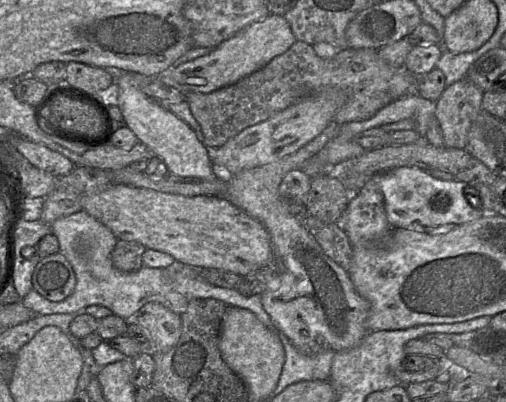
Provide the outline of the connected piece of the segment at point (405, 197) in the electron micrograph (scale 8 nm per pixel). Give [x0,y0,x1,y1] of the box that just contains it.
[375,167,483,231]

